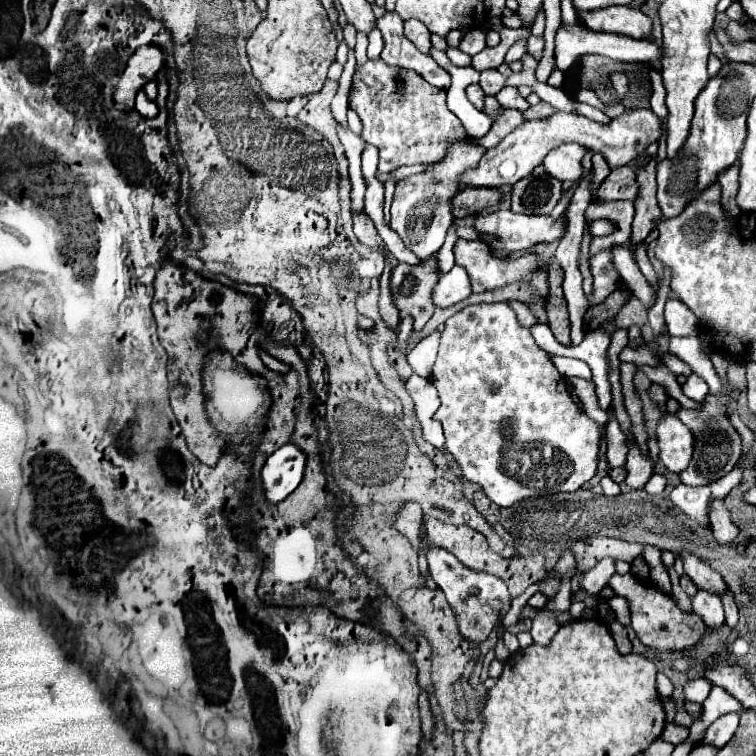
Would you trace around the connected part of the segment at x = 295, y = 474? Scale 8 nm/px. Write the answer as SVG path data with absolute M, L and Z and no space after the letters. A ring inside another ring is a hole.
M285 444L275 450L261 468L263 494L269 504L283 502L301 482L305 454L295 444Z

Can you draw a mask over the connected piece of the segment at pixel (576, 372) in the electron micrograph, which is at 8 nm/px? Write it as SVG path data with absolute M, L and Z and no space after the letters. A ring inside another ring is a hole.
M551 356L551 362L557 366L557 370L563 376L569 376L569 378L577 376L577 378L583 378L583 380L591 382L591 370L585 362L575 360L575 358L561 358L561 356Z

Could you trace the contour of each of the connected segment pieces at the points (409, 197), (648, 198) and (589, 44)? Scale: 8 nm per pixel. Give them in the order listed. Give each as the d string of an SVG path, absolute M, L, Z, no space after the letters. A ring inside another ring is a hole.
M453 144L443 162L431 164L425 172L409 176L397 184L391 206L391 230L395 230L401 236L403 244L419 260L431 258L443 246L447 230L453 224L451 196L455 196L455 192L461 190L457 176L467 168L473 168L481 160L483 150L485 148L479 148L477 144Z
M656 156L652 157L645 169L636 170L639 180L639 194L634 202L635 220L633 220L633 234L631 234L631 252L635 252L637 244L643 244L649 232L661 220L661 210L657 204L656 192Z
M561 24L559 30L557 30L557 36L555 36L555 44L559 44L557 50L555 50L557 68L563 70L563 72L569 70L573 66L573 62L579 56L585 56L585 54L601 54L601 56L613 58L617 62L629 62L629 64L635 64L635 62L639 62L639 64L651 64L651 62L659 62L663 58L663 48L655 40L651 40L651 38L639 38L639 40L635 40L631 36L621 36L621 34L591 32L583 24L573 24L573 26Z

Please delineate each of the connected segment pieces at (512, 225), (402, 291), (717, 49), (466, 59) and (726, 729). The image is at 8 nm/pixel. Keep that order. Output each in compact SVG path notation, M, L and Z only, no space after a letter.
M499 210L489 216L477 216L475 220L475 230L479 232L479 238L489 244L489 250L493 256L509 256L511 252L523 252L529 250L535 244L541 242L553 242L561 240L565 234L565 222L559 218L553 222L549 216L523 216L515 214L511 210Z
M435 258L419 264L399 264L391 270L391 294L399 312L407 312L415 318L415 332L419 332L433 316L435 306L431 304L431 288L439 282Z
M713 30L709 32L709 46L711 46L711 54L717 56L721 60L721 64L727 64L729 62L729 58L725 56L725 48L719 44L719 40L717 40L717 36L715 36Z
M448 46L445 50L446 55L453 64L459 67L465 67L471 65L471 56L461 52L458 48Z
M739 714L721 716L707 728L707 732L703 736L703 742L711 744L715 748L723 748L733 738L737 726L739 726Z

